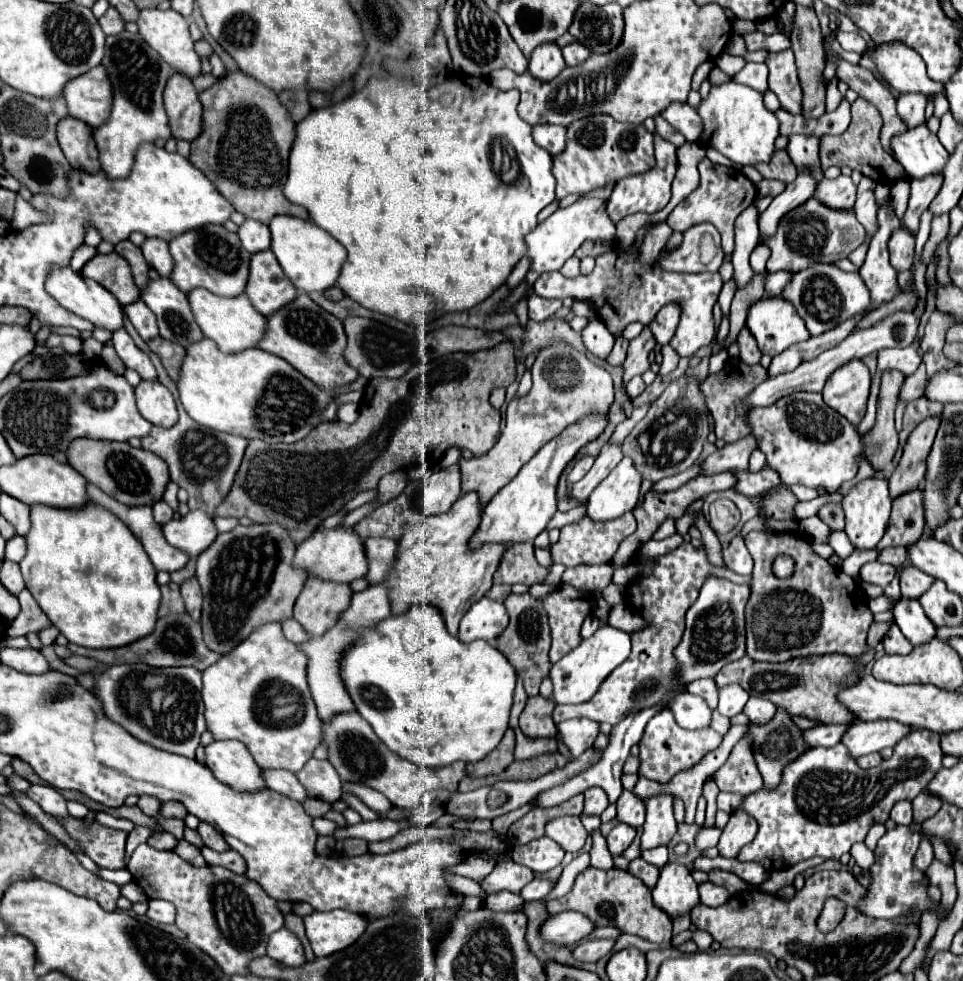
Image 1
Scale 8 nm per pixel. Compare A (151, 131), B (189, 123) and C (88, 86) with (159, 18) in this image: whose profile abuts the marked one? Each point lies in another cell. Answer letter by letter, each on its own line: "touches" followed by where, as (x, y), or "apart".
A: touches (156, 52)
B: touches (183, 74)
C: apart

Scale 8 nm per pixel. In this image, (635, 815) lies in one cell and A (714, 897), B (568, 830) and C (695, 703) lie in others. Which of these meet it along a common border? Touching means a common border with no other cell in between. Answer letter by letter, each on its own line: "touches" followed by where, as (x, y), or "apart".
A: apart
B: apart
C: apart

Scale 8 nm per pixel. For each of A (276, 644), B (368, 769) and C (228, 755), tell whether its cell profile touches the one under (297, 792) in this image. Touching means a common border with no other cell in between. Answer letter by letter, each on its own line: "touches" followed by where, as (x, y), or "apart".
A: touches (279, 768)
B: apart
C: touches (262, 778)

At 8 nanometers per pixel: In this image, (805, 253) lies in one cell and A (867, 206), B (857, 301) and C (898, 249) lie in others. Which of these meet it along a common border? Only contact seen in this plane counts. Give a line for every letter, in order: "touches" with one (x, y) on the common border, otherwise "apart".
A: touches (859, 221)
B: touches (814, 263)
C: apart

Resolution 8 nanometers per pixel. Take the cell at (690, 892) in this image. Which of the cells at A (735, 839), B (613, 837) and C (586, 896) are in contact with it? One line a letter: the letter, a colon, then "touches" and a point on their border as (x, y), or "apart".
A: apart
B: apart
C: touches (659, 907)

